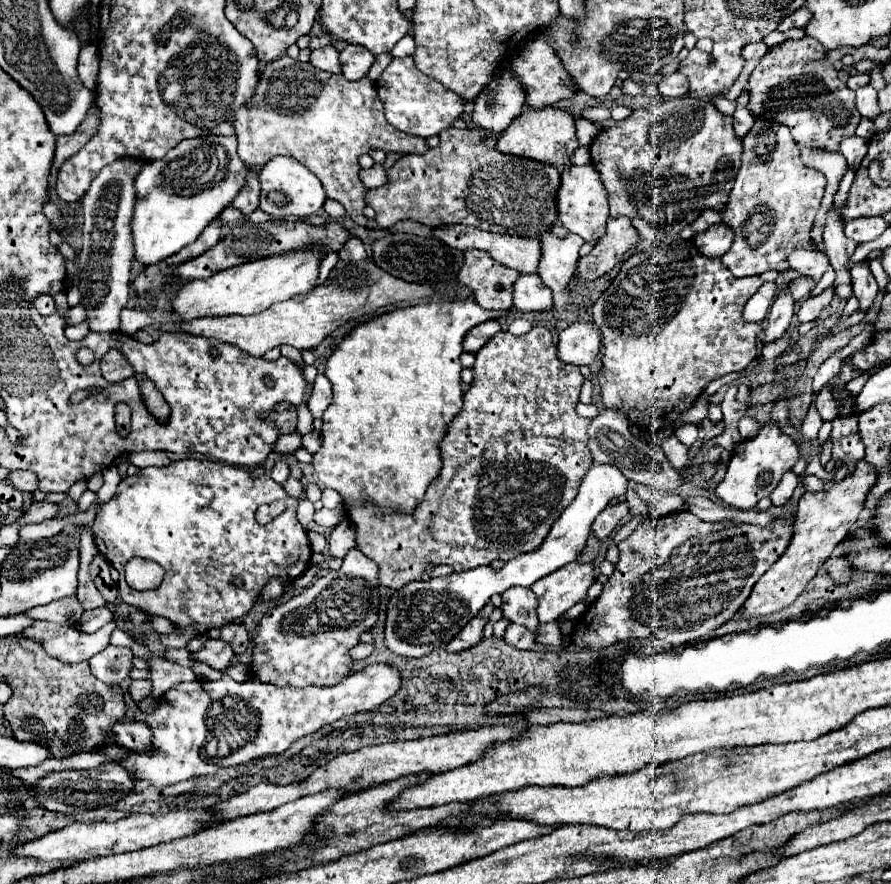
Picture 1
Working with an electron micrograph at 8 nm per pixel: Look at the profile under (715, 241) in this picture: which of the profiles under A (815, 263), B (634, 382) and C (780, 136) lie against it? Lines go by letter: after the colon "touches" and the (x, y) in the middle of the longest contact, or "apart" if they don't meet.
A: apart
B: touches (702, 254)
C: touches (732, 238)

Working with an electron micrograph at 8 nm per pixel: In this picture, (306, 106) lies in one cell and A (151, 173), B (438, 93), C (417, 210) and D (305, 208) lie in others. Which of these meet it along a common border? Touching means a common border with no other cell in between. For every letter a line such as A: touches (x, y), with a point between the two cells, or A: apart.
A: touches (239, 153)
B: touches (388, 121)
C: touches (416, 153)
D: touches (302, 165)

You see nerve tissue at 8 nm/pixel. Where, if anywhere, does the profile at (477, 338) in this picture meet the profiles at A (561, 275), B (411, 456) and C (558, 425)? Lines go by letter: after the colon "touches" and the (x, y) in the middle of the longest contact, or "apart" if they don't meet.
A: apart
B: touches (470, 329)
C: touches (487, 341)

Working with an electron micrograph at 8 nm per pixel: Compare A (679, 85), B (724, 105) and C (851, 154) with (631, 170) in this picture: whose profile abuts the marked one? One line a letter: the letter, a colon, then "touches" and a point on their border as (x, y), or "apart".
A: touches (674, 98)
B: touches (719, 110)
C: apart

